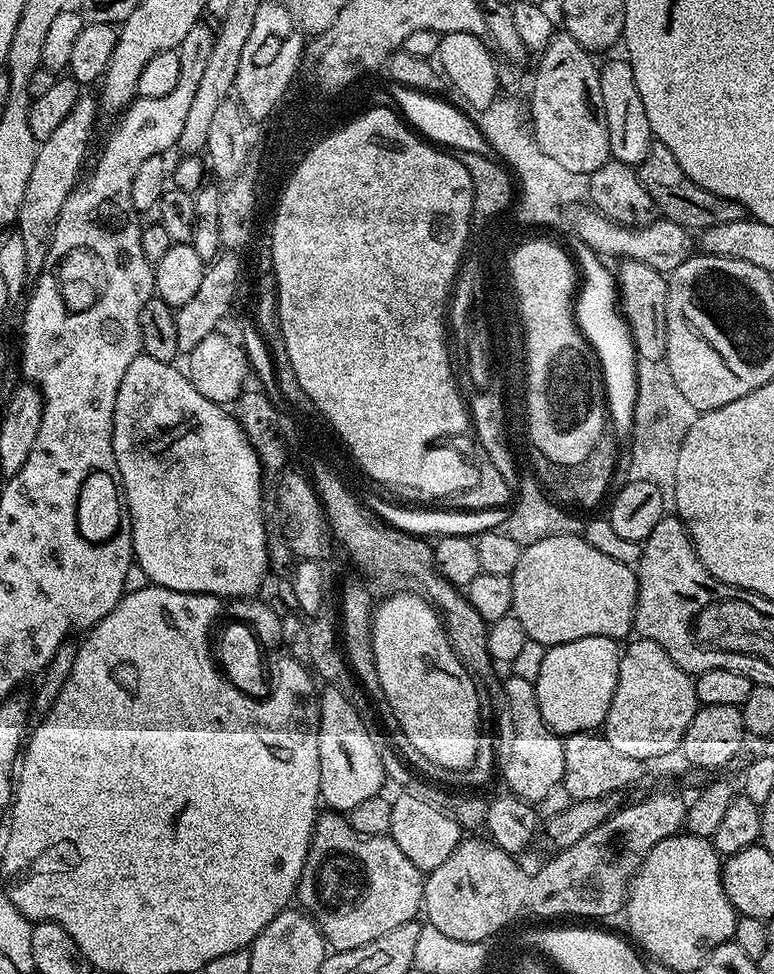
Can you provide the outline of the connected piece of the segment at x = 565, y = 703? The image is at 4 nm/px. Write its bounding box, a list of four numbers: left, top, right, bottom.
[534,636,621,738]

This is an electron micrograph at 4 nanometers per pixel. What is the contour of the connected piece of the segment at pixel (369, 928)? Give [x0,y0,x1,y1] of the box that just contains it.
[295,810,424,952]

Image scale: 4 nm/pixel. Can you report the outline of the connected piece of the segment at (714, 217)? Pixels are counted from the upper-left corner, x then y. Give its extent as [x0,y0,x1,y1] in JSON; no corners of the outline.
[638,142,745,230]

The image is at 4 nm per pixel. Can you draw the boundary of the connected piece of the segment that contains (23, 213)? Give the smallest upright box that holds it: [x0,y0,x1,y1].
[14,94,98,277]

